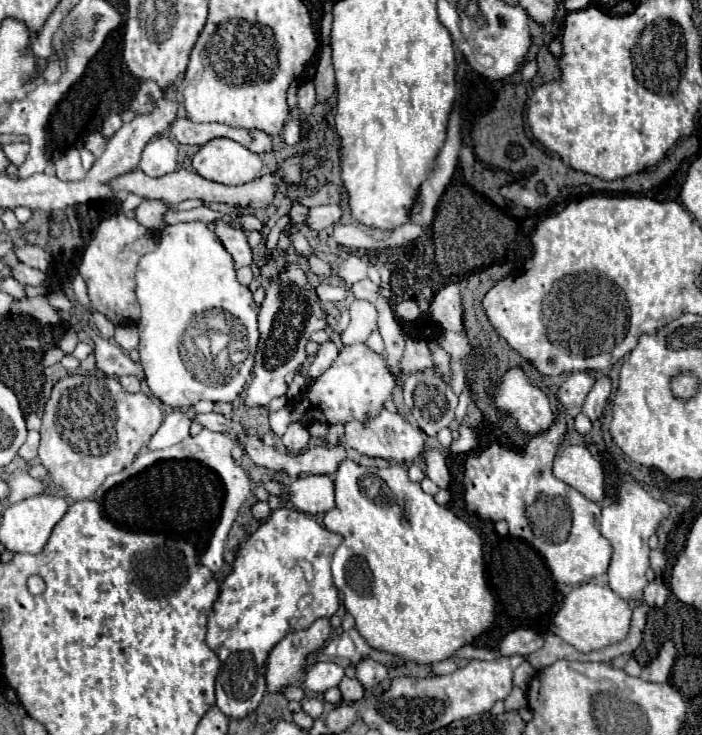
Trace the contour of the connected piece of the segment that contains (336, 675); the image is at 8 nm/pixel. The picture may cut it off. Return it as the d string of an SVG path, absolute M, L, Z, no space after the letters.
M318 662L312 666L312 670L306 674L304 684L312 692L324 692L332 686L338 686L340 680L344 678L344 668L332 662Z

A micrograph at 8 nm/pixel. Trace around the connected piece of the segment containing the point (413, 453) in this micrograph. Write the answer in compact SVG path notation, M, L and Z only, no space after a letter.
M384 410L376 418L372 418L368 422L368 428L364 428L360 422L346 422L344 436L340 436L340 444L344 448L352 448L352 450L356 450L364 456L372 456L372 458L386 458L386 460L398 462L398 464L408 464L408 462L416 460L424 450L424 440L426 440L426 434L420 428L414 428L404 416L392 414L388 410Z

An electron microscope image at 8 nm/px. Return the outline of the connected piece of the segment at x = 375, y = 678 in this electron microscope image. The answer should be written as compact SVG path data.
M362 658L356 664L356 678L364 684L364 688L372 688L388 678L388 668L374 658Z

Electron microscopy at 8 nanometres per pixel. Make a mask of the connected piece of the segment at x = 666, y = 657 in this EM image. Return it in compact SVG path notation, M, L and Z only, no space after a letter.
M666 640L658 652L658 656L642 670L642 680L648 682L668 682L670 676L670 668L674 664L676 658L676 646L672 640Z

